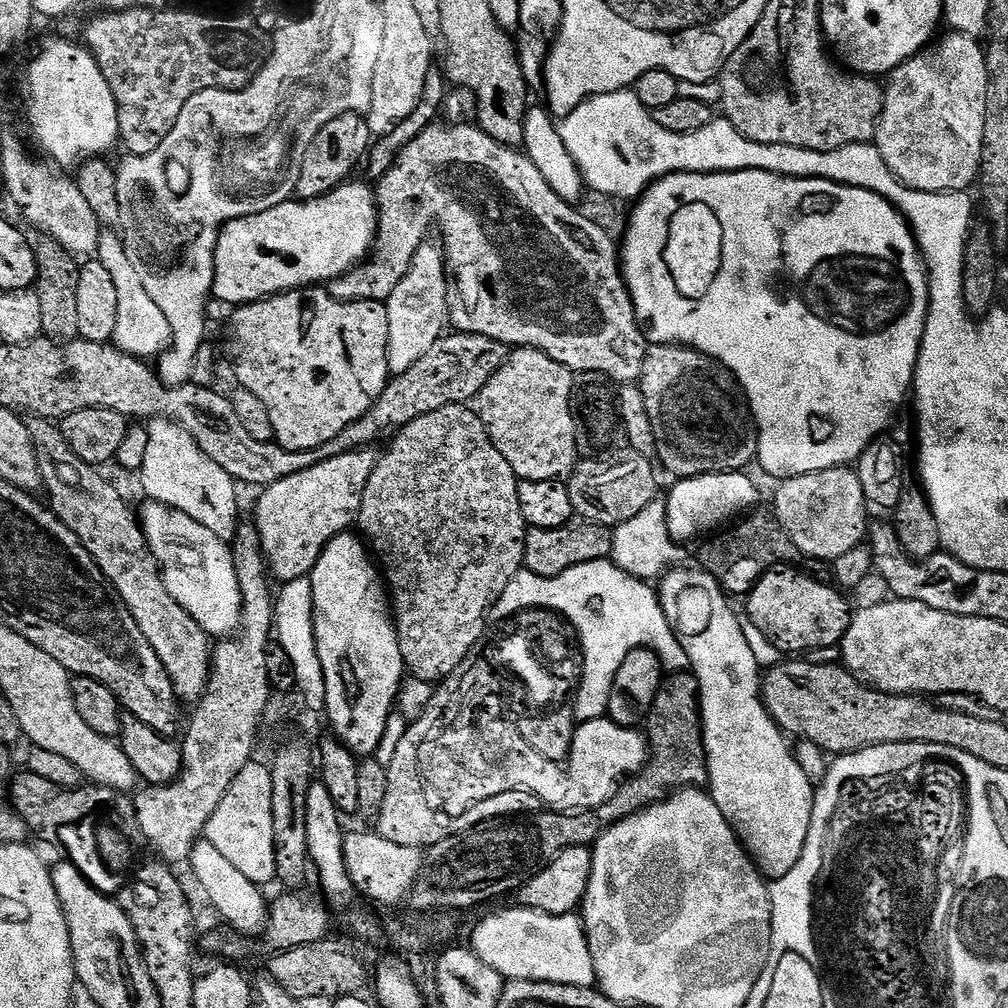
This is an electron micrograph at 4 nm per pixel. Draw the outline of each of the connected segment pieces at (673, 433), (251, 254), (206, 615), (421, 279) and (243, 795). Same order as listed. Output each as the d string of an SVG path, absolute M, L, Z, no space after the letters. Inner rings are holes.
M653 344L644 355L638 386L646 398L646 414L650 414L650 426L654 426L656 460L659 467L664 467L672 478L685 480L706 474L743 472L751 460L753 463L757 459L758 433L752 408L736 377L718 361L687 346Z
M345 182L317 200L293 198L270 210L262 210L262 214L229 220L221 228L216 243L212 296L231 306L253 304L295 288L327 285L329 280L345 276L367 260L376 242L376 198L371 187L352 183Z
M155 502L145 505L145 508L138 512L140 529L144 531L152 559L158 562L166 590L170 590L170 598L174 598L174 602L178 602L178 606L182 606L182 610L186 610L186 614L190 614L190 618L194 618L194 622L198 622L198 626L202 626L202 630L208 633L209 637L231 637L239 629L244 599L238 586L238 574L229 541L215 537L210 530L206 530L206 526L201 526L186 514L182 514L182 510L174 510L170 506Z
M425 242L418 246L410 262L410 270L394 286L394 294L386 301L388 321L390 322L390 342L386 350L388 370L392 376L406 374L418 358L423 358L445 335L450 320L450 277L446 271L443 247L439 243Z
M253 762L242 766L242 774L234 778L226 798L218 802L218 810L210 818L210 822L204 828L204 836L210 842L210 846L216 849L231 862L237 870L250 882L267 886L276 880L276 855L274 854L274 810L272 809L272 795L274 786L272 785L272 769L267 763L259 764Z

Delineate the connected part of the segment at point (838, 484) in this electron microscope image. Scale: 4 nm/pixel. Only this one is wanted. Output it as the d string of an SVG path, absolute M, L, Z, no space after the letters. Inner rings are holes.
M841 466L830 470L818 470L801 476L789 476L781 479L776 488L776 509L774 515L780 521L784 532L790 538L793 549L812 560L828 560L835 562L842 554L861 547L870 532L870 505L862 494L862 482L858 478L855 467Z

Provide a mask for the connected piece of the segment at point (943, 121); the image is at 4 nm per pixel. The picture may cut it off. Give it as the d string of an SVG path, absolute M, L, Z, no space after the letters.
M949 31L947 35L944 37L941 35L935 42L929 43L928 47L920 51L918 55L911 56L904 64L899 64L887 77L884 88L884 109L880 115L880 125L876 128L874 143L876 149L882 154L886 166L890 166L896 179L906 187L913 188L915 192L968 192L971 189L971 184L973 187L977 183L980 174L982 142L984 141L984 127L986 126L986 82L988 81L986 58L984 57L985 49L977 37L953 31Z

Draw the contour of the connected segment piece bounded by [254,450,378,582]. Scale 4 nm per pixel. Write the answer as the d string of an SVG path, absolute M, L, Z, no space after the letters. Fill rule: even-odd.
M372 450L338 454L326 462L318 462L310 466L310 470L290 474L290 478L282 478L282 482L274 482L259 493L260 501L256 504L254 523L260 535L264 560L268 563L273 581L287 582L311 577L324 547L357 523L362 506L362 494L366 490L366 482L374 470L377 459L377 453Z

